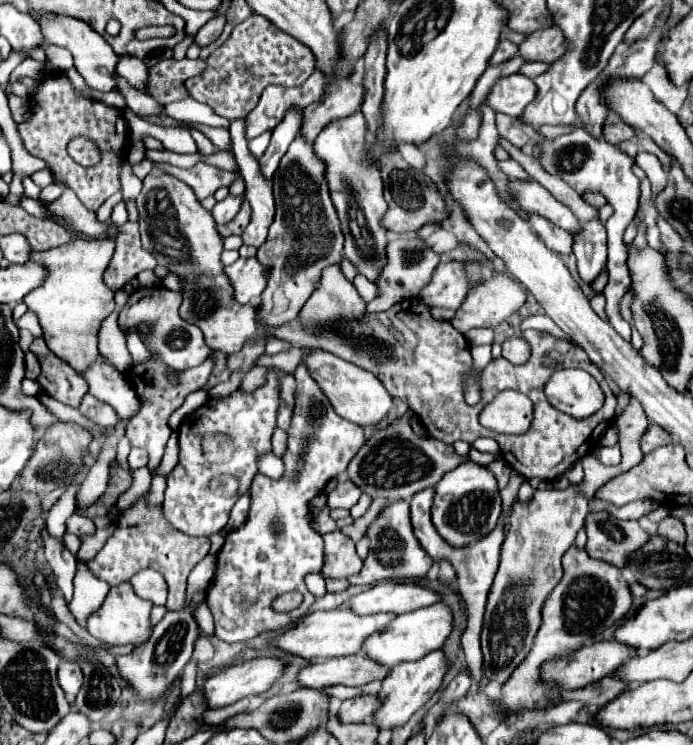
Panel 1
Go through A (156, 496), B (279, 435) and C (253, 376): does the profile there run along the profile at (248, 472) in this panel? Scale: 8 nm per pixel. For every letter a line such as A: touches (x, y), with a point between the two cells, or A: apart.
A: touches (165, 489)
B: touches (270, 439)
C: touches (257, 386)

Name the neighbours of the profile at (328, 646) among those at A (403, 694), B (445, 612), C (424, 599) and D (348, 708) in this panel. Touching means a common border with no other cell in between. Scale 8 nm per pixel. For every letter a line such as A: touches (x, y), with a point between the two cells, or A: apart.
A: apart
B: touches (376, 632)
C: touches (369, 614)
D: apart

